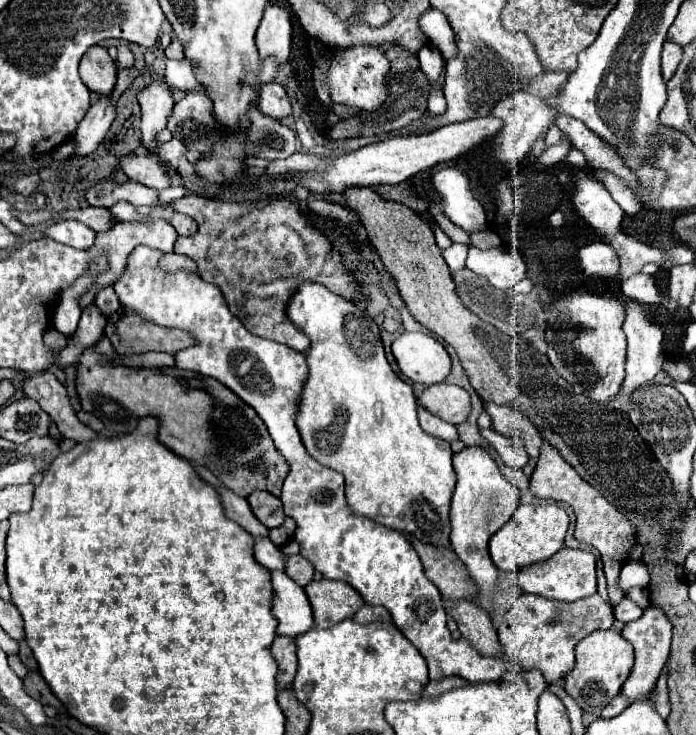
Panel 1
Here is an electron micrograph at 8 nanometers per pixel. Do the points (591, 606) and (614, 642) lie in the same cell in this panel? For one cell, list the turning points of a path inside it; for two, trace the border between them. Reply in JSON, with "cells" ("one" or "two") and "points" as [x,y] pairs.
{"cells":"two","points":[[563,679],[564,675],[571,671],[575,665],[576,645],[586,635],[598,629],[616,627]]}

